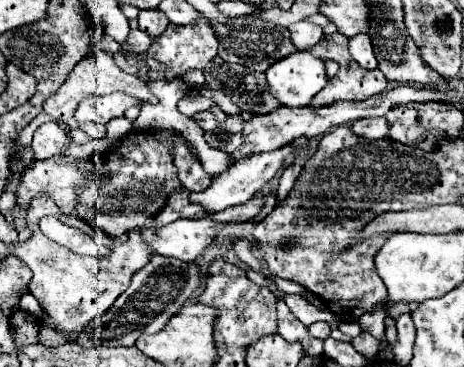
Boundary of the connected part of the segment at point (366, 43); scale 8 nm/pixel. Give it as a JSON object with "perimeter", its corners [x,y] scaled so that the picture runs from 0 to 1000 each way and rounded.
{"perimeter":[[[776,90],[763,106],[754,106],[754,144],[780,183],[789,183],[789,188],[806,188],[810,183],[802,106],[797,106],[793,90]]]}

